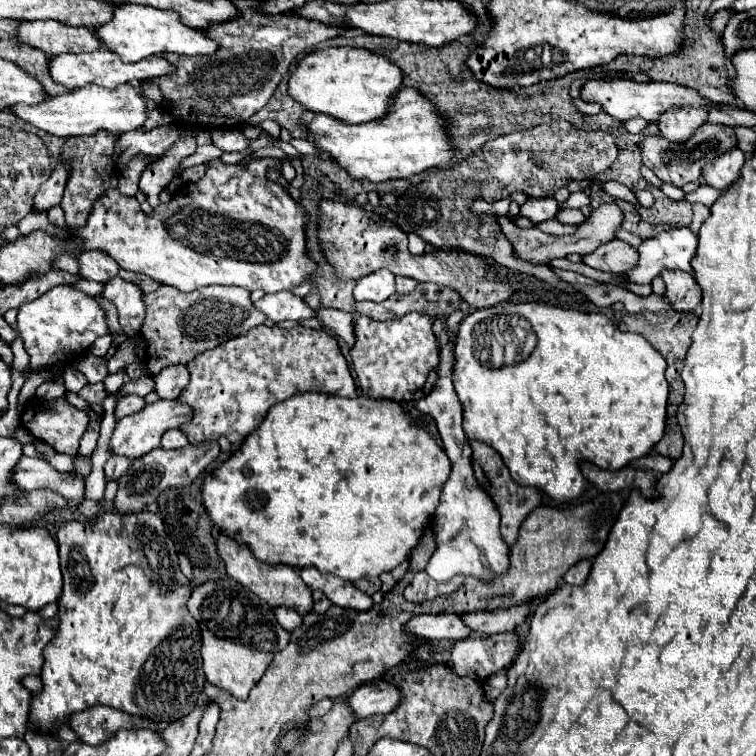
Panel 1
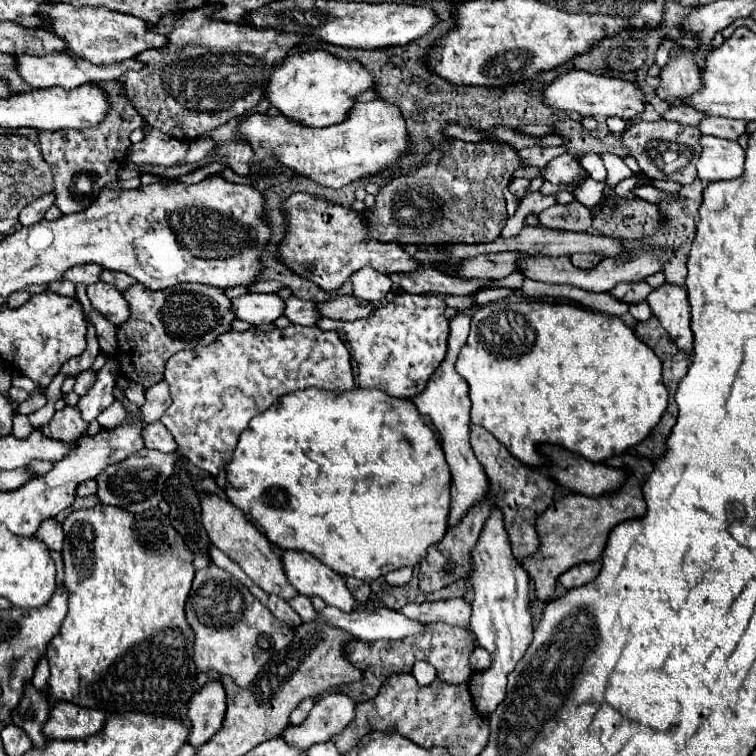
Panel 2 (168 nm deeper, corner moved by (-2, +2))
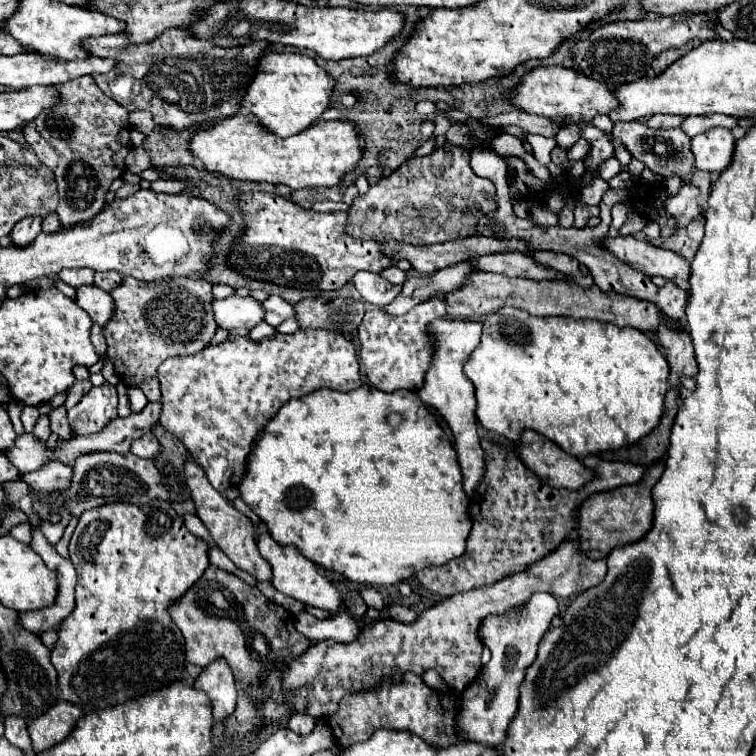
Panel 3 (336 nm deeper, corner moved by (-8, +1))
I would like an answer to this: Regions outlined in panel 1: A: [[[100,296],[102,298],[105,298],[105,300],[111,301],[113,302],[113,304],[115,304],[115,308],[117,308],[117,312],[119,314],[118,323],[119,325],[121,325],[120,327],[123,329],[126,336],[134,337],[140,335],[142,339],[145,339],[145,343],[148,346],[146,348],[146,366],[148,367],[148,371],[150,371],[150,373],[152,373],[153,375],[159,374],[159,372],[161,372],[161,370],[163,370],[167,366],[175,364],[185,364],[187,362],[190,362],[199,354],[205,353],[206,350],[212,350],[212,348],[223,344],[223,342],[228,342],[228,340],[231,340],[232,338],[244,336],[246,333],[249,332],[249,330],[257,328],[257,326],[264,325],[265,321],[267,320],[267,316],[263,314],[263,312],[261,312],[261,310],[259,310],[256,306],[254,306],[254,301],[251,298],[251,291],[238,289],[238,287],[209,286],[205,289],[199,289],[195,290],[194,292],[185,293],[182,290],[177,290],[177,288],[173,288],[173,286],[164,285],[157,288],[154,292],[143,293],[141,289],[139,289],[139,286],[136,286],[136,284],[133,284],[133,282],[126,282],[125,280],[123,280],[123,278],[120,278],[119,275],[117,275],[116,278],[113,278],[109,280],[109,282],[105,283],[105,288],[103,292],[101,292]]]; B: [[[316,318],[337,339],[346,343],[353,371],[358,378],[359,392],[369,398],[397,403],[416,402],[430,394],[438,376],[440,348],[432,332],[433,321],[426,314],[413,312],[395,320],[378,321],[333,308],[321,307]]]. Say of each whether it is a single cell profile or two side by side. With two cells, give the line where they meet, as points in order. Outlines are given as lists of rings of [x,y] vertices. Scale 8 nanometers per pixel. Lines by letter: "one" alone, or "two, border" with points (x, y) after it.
A: two, border (144, 293), (143, 301), (146, 307), (146, 314), (138, 330), (139, 334)
B: two, border (356, 317), (353, 332), (355, 341), (348, 350)

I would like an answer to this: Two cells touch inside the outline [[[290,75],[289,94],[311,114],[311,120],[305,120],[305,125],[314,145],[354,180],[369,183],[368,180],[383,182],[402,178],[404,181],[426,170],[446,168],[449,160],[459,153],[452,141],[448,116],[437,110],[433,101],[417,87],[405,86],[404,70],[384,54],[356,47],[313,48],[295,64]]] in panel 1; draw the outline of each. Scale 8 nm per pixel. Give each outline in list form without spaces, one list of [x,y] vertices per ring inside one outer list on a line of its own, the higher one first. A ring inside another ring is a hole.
[[[356,47],[313,48],[295,64],[290,75],[288,80],[289,94],[302,104],[309,114],[328,114],[330,117],[353,125],[381,121],[381,118],[385,118],[396,101],[397,93],[404,85],[404,70],[401,70],[397,63],[392,62],[384,54],[376,54],[366,48]]]
[[[414,86],[401,87],[392,109],[381,121],[353,125],[328,114],[314,113],[309,117],[311,120],[305,120],[305,125],[316,148],[335,160],[348,177],[358,181],[383,182],[393,178],[404,181],[426,170],[446,168],[449,160],[459,153],[452,141],[448,116]]]

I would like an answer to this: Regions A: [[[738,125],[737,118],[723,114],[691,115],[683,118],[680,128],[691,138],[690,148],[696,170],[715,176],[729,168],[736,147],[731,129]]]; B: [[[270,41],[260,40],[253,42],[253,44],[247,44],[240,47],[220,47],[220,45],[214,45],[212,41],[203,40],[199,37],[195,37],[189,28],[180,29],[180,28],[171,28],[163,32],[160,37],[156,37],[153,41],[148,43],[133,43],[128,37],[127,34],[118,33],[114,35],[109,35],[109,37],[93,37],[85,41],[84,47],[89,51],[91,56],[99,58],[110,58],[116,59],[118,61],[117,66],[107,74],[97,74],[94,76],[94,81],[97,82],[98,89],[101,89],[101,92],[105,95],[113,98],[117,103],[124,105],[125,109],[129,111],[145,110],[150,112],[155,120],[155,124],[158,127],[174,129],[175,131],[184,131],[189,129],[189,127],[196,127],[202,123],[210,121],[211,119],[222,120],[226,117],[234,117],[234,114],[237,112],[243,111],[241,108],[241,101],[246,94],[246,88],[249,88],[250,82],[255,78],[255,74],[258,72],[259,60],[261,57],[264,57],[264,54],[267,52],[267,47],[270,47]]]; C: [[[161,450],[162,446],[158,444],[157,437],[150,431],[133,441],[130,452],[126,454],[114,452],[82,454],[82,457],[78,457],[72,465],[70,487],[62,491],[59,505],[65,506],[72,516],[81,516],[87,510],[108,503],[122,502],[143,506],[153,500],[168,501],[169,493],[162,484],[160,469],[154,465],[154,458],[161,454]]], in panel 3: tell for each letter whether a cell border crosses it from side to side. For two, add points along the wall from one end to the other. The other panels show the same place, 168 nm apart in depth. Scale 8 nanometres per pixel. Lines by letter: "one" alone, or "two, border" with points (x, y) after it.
A: two, border (730, 130), (722, 126), (715, 126), (691, 138)
B: one
C: two, border (129, 452), (141, 457), (153, 458)

